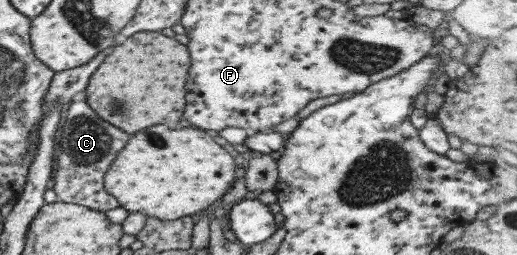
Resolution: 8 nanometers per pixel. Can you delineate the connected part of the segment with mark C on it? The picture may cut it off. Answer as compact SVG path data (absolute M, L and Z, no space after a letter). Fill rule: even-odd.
M85 101L70 103L62 127L60 155L56 157L54 169L53 190L58 196L58 202L75 203L101 212L121 206L118 200L105 190L103 179L128 139L128 133L100 119Z

